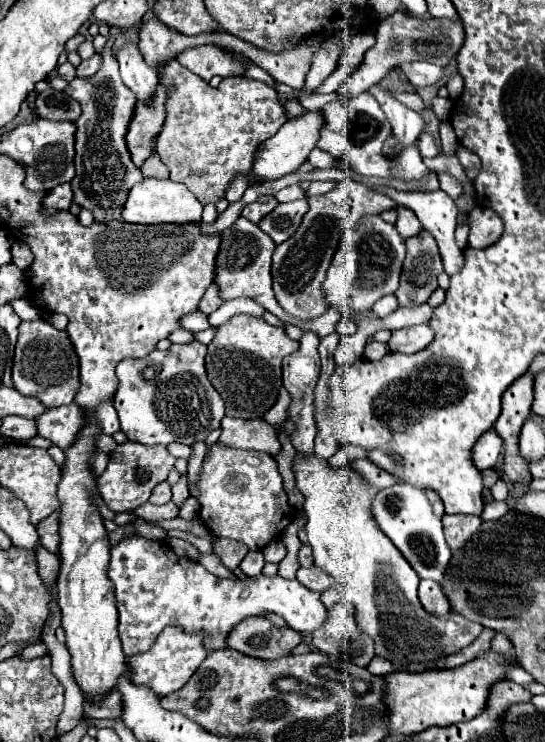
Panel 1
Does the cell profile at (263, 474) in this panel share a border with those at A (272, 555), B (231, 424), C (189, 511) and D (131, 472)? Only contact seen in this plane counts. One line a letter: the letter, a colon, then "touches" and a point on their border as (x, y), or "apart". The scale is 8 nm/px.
A: touches (270, 541)
B: touches (246, 449)
C: touches (198, 507)
D: apart

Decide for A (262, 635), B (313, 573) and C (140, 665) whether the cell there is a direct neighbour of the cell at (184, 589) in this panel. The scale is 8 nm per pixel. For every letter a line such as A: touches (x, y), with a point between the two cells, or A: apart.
A: touches (238, 623)
B: touches (307, 587)
C: touches (174, 626)

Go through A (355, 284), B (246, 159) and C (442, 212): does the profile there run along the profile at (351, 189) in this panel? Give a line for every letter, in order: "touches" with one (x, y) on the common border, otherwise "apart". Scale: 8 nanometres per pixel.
A: touches (336, 251)
B: apart
C: touches (384, 195)

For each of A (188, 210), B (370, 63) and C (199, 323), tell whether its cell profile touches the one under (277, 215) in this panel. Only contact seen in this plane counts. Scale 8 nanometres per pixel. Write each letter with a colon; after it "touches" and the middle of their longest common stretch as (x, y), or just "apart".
A: apart
B: apart
C: apart

